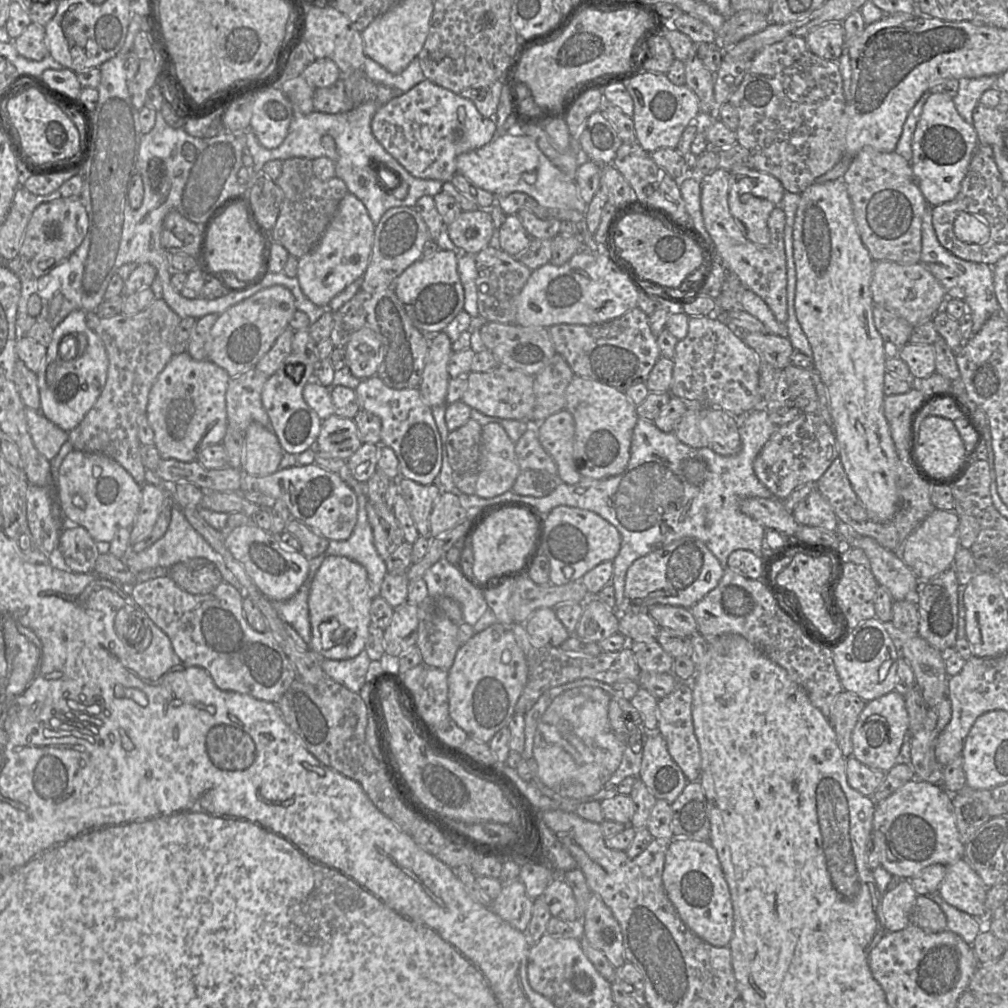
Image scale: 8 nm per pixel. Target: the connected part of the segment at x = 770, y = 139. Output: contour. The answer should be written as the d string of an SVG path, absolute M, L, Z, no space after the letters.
M789 37L762 49L752 60L728 103L736 109L739 117L736 143L749 151L753 169L778 179L786 192L801 194L844 155L845 134L841 116L845 98L839 65L813 54L802 37Z

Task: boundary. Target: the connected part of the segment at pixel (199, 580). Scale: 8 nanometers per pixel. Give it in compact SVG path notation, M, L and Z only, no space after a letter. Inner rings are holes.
M193 558L175 564L168 569L167 577L193 595L209 594L223 582L218 567L205 558Z

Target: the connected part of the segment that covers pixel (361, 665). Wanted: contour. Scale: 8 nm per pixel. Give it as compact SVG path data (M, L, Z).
M365 651L358 656L344 660L322 658L320 665L327 677L359 693L366 683L366 674L371 663Z

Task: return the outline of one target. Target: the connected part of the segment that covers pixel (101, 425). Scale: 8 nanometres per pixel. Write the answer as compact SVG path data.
M156 298L146 309L136 314L118 314L99 318L87 313L87 324L102 340L107 352L109 366L105 386L83 420L68 432L67 442L73 449L99 453L119 463L139 484L145 482L146 468L142 462L138 440L138 422L145 417L148 396L156 378L175 355L186 352L190 332L196 321L194 317L181 318L161 298Z

